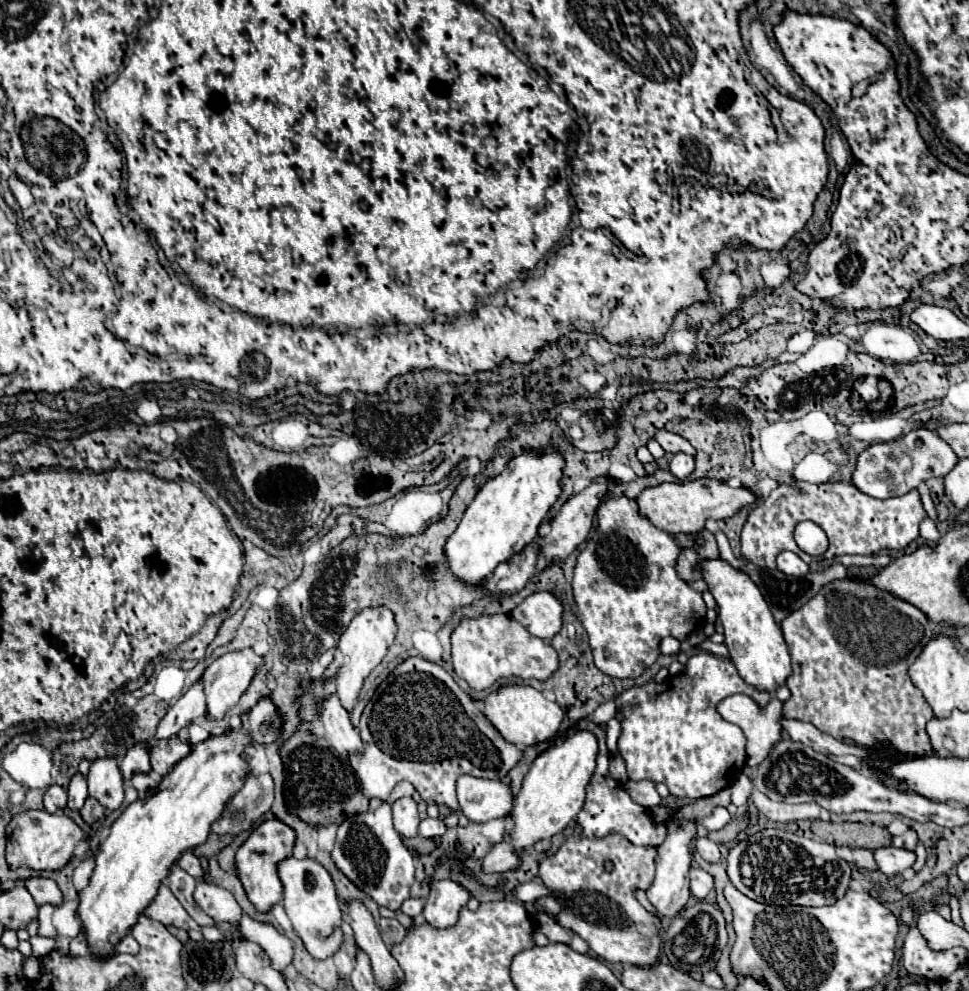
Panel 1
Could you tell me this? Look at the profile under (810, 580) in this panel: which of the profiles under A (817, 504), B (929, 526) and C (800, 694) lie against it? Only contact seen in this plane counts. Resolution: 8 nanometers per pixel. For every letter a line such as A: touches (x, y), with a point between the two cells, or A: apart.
A: touches (759, 566)
B: apart
C: touches (812, 597)

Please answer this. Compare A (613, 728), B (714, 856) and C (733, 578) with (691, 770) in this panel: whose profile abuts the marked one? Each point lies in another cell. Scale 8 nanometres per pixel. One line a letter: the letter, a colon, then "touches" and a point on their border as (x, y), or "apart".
A: touches (618, 735)
B: apart
C: touches (747, 682)

